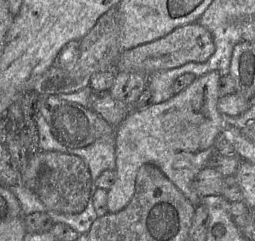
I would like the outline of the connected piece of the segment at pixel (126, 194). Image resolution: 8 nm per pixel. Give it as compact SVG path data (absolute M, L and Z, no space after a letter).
M211 71L197 77L188 87L174 94L170 99L151 104L144 109L132 110L115 127L116 180L107 191L108 213L117 213L125 208L135 192L135 181L139 168L144 164L152 164L183 193L195 207L200 205L201 198L193 188L198 173L206 167L208 160L215 153L216 138L224 132L222 114L217 109L219 82L221 73Z

